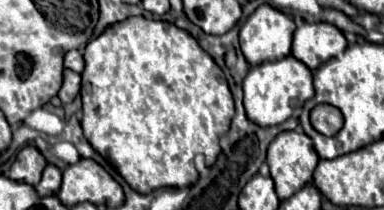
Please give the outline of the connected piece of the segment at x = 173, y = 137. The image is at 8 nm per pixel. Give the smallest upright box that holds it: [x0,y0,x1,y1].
[81,16,233,194]

